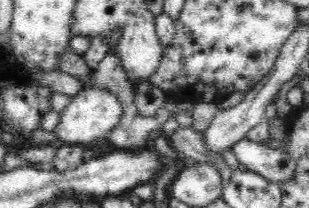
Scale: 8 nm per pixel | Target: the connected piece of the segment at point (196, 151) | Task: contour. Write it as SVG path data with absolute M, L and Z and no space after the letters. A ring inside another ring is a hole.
M179 127L175 133L171 133L167 136L170 145L184 156L192 157L195 161L203 162L208 161L214 163L217 166L217 171L220 172L222 179L222 186L227 185L231 175L234 172L231 167L227 165L225 160L219 154L209 152L207 145L203 139L203 134L199 131L195 132L192 127Z

